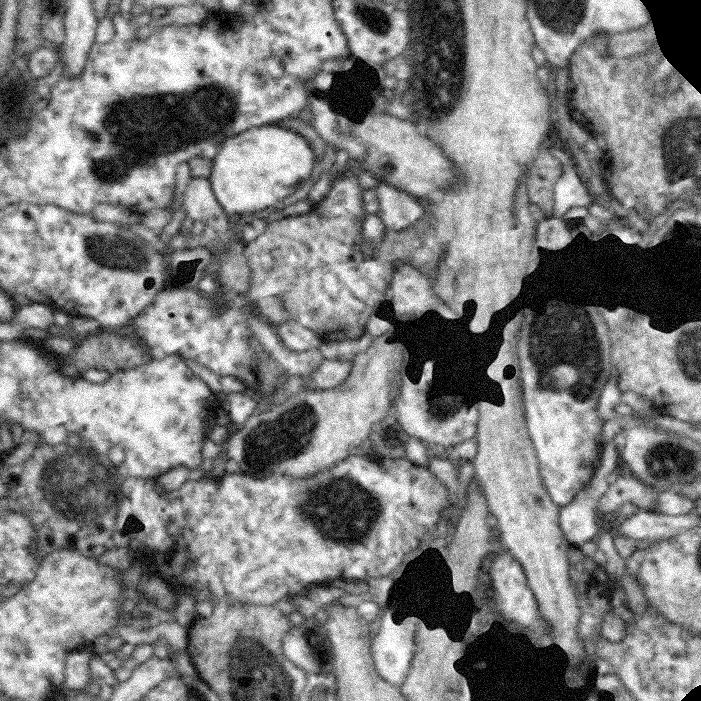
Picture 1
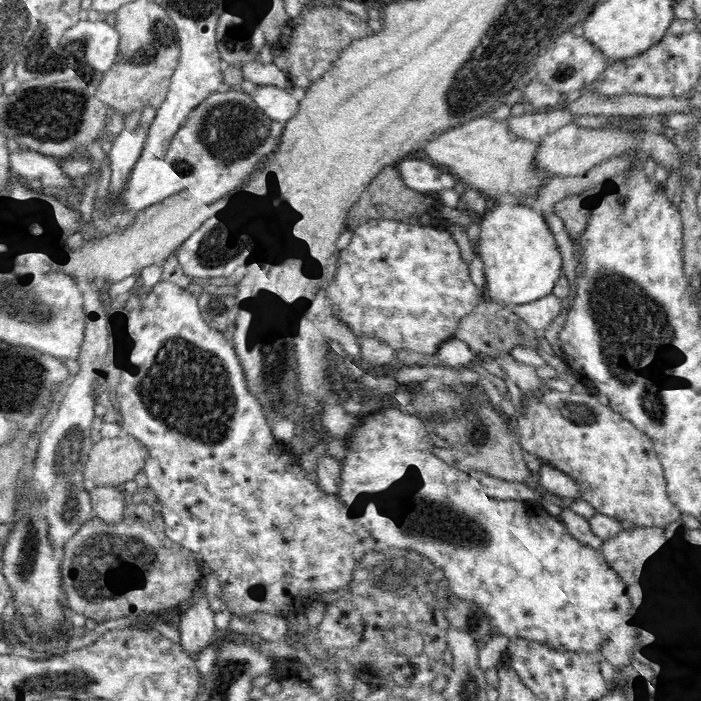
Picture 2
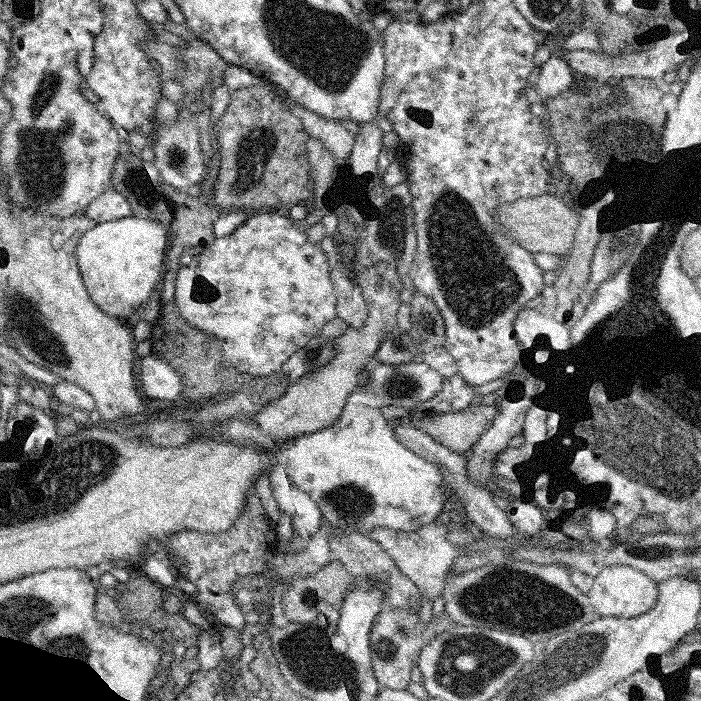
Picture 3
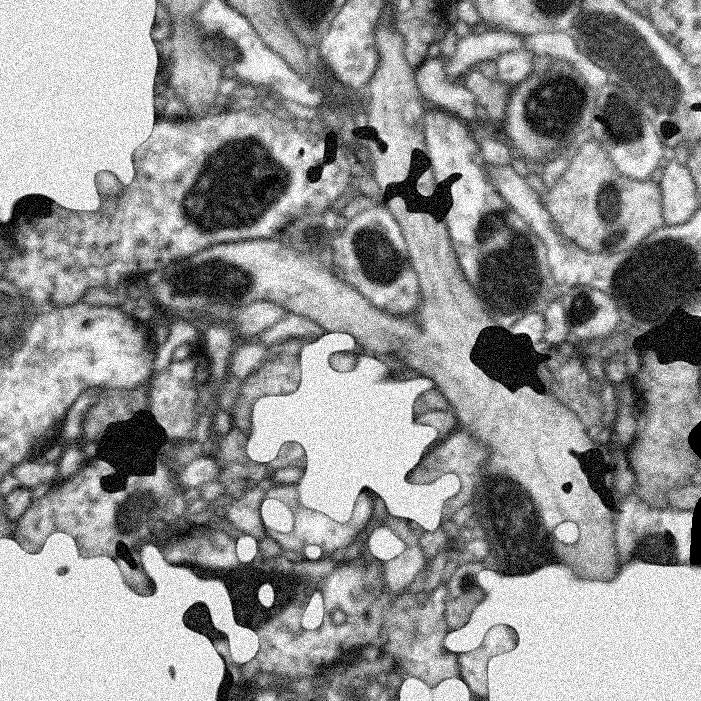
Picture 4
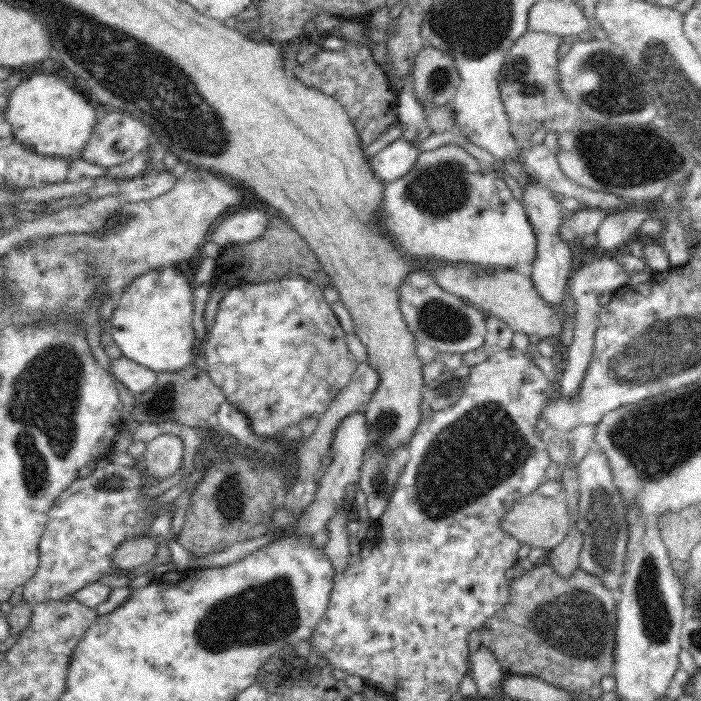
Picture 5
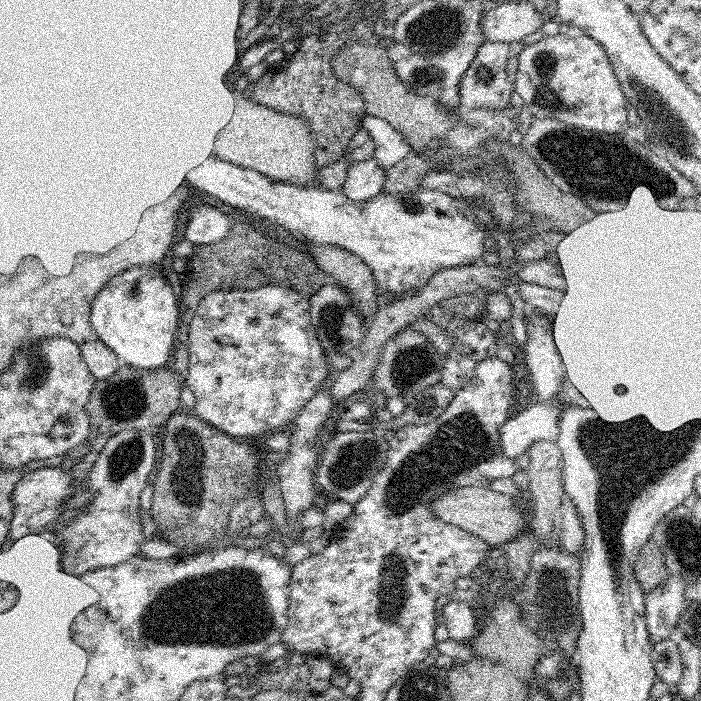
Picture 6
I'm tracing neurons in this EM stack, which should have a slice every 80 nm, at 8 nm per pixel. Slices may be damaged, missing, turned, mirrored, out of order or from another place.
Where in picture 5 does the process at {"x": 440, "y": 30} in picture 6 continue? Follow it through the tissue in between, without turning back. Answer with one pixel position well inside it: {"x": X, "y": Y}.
{"x": 478, "y": 19}

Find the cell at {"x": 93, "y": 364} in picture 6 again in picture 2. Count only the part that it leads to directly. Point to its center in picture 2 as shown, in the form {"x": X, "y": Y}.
{"x": 536, "y": 316}

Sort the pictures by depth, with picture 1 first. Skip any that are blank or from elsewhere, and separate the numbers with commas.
1, 4, 2, 5, 3, 6

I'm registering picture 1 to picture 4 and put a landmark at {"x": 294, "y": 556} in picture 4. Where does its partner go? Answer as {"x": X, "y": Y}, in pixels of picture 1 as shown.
{"x": 218, "y": 145}

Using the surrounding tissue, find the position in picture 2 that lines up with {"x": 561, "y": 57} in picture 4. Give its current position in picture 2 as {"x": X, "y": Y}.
{"x": 2, "y": 122}

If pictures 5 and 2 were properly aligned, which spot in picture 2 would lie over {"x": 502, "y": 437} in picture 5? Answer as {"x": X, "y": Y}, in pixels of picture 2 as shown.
{"x": 160, "y": 370}

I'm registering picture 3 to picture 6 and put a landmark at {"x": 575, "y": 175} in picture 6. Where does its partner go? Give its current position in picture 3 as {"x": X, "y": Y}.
{"x": 493, "y": 586}

